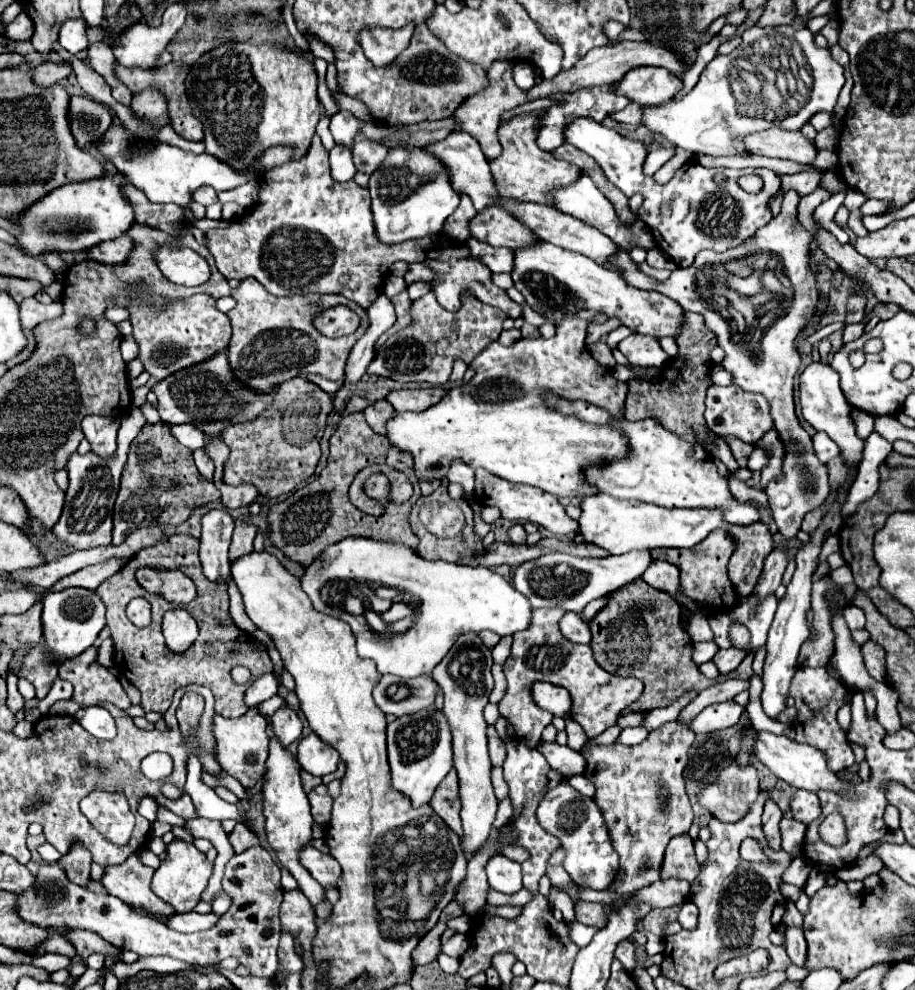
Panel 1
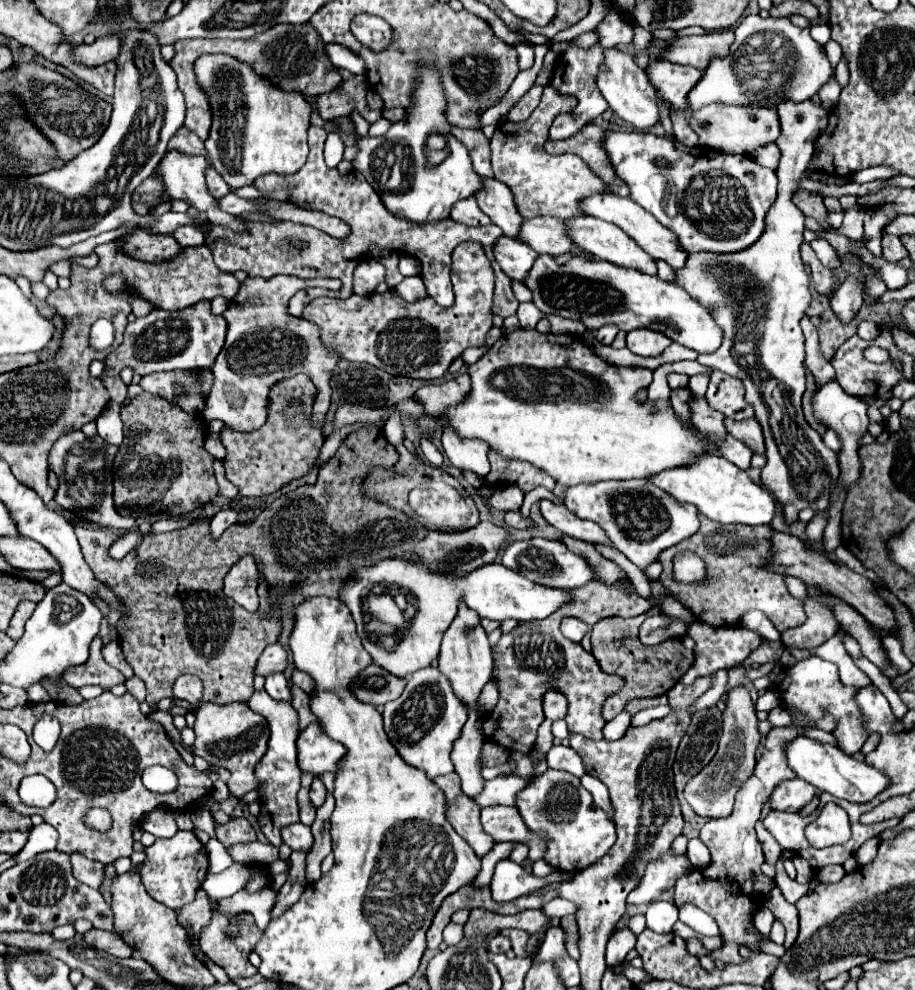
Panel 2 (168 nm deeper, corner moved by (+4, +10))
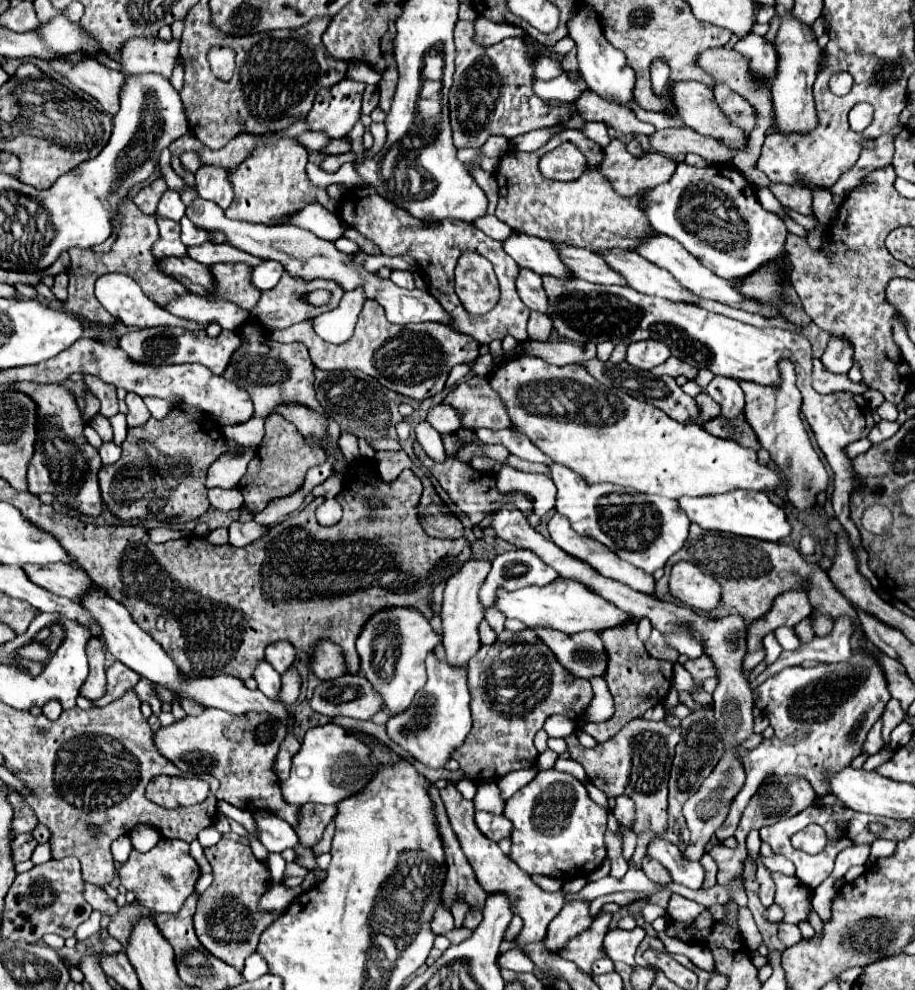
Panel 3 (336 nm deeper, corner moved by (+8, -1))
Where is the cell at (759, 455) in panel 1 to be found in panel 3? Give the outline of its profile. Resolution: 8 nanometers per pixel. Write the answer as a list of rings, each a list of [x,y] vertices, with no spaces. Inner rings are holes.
[[[518,357],[506,365],[500,365],[498,369],[494,369],[490,375],[490,387],[504,399],[504,405],[512,417],[512,427],[518,433],[524,433],[538,449],[542,449],[548,457],[552,457],[556,463],[562,463],[566,467],[570,467],[572,471],[576,471],[578,475],[582,475],[588,483],[614,483],[614,485],[622,485],[622,487],[632,487],[640,493],[650,493],[650,495],[660,495],[660,497],[668,497],[668,499],[680,499],[684,495],[688,497],[704,497],[704,495],[720,495],[720,493],[728,493],[728,491],[736,491],[736,489],[744,489],[744,491],[778,491],[784,485],[782,475],[772,469],[770,465],[762,465],[758,461],[756,451],[748,449],[748,447],[740,447],[734,441],[728,439],[720,439],[714,437],[710,433],[706,433],[702,427],[698,425],[684,425],[684,423],[676,423],[674,419],[668,419],[668,415],[664,415],[664,411],[652,407],[650,403],[640,403],[638,399],[626,395],[620,389],[610,389],[604,387],[602,383],[598,383],[592,375],[588,375],[588,371],[582,365],[564,365],[564,367],[556,367],[546,363],[544,359],[538,357]]]

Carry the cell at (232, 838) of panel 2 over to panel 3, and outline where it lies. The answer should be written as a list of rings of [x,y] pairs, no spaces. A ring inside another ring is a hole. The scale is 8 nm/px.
[[[220,839],[216,845],[204,849],[206,859],[212,865],[214,881],[212,885],[198,895],[198,907],[194,913],[194,931],[200,943],[218,959],[244,969],[244,959],[252,955],[258,947],[262,931],[280,917],[280,913],[268,913],[258,909],[258,899],[270,889],[272,877],[264,863],[260,863],[248,845],[242,845],[232,839]]]

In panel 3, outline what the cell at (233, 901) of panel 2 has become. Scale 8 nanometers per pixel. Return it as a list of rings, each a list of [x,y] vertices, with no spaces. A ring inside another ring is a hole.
[[[276,883],[270,887],[270,891],[260,899],[262,911],[284,911],[288,907],[288,903],[292,903],[292,899],[296,899],[296,895],[300,895],[304,889],[302,887],[286,887],[282,883]]]

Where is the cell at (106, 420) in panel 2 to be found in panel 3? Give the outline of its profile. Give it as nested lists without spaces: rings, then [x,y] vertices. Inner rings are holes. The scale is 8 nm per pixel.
[[[110,441],[110,443],[104,443],[104,445],[100,447],[100,459],[102,459],[104,465],[116,463],[116,461],[120,459],[120,453],[122,453],[122,449],[120,449],[118,445],[114,445],[112,441]]]

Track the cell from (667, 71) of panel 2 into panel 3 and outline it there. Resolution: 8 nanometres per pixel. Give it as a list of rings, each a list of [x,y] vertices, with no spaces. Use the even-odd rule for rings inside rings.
[[[678,81],[672,87],[668,87],[668,91],[670,91],[672,99],[674,99],[678,117],[688,127],[692,127],[696,133],[726,141],[728,147],[732,147],[734,151],[742,151],[742,149],[748,147],[748,135],[744,135],[744,131],[740,131],[740,127],[736,127],[734,123],[728,123],[728,117],[720,111],[710,87],[706,87],[704,83],[698,83],[698,81]]]

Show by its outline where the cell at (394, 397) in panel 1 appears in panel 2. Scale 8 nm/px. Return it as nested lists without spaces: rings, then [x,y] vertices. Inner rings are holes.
[[[462,374],[448,382],[420,386],[414,398],[426,410],[426,414],[436,414],[436,412],[440,414],[442,408],[462,402],[464,396],[468,394],[468,388],[470,388],[470,376]]]

